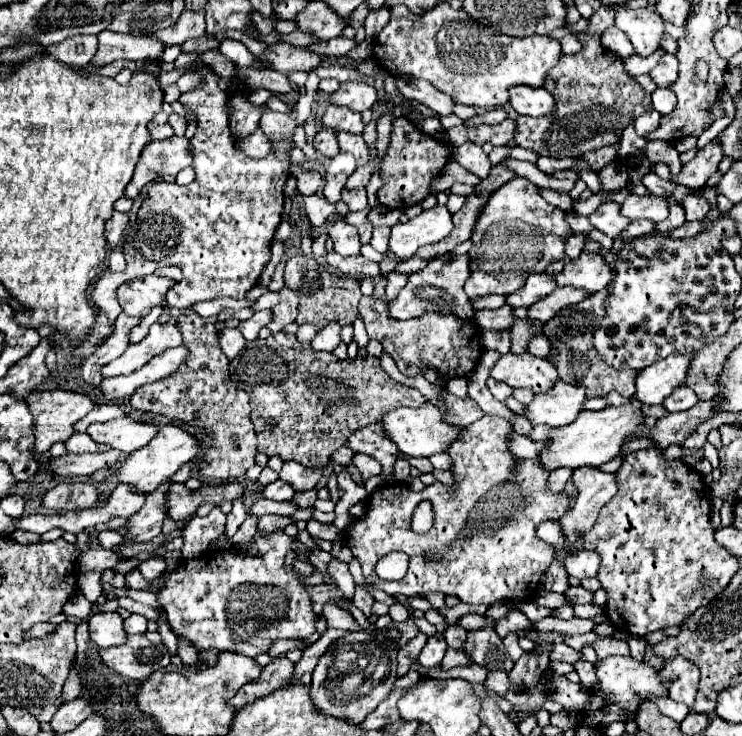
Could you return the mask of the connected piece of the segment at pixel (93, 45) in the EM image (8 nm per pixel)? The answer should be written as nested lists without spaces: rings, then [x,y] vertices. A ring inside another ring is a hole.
[[[73,36],[73,38],[67,38],[62,42],[51,44],[46,49],[48,52],[53,52],[55,58],[61,60],[61,62],[65,62],[67,66],[83,66],[83,68],[95,72],[93,66],[91,66],[91,58],[97,52],[97,38],[95,36]]]

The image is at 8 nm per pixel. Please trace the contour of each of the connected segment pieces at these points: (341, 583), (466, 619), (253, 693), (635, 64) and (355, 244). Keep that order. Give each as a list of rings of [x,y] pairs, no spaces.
[[[331,560],[329,572],[331,572],[333,578],[337,580],[337,586],[339,586],[339,590],[345,594],[345,598],[353,598],[355,582],[353,582],[353,576],[351,576],[347,564],[345,564],[345,562],[339,562],[339,560]]]
[[[465,614],[457,620],[457,626],[465,628],[465,630],[477,630],[477,628],[483,628],[483,626],[493,626],[493,620],[479,616],[479,614]]]
[[[279,656],[279,658],[271,660],[271,662],[261,670],[261,676],[259,676],[257,680],[245,684],[245,686],[235,694],[235,698],[231,700],[231,702],[233,702],[233,708],[235,708],[235,710],[241,710],[241,708],[245,708],[247,704],[251,704],[253,700],[263,698],[263,696],[269,696],[269,694],[275,692],[277,688],[285,686],[291,676],[293,676],[293,662],[291,662],[291,660],[287,660],[285,656]]]
[[[657,50],[653,56],[647,56],[647,58],[641,58],[639,54],[633,54],[625,60],[625,70],[629,70],[633,78],[637,78],[641,74],[647,74],[657,64],[659,56],[663,56],[663,54],[665,54],[663,50]]]
[[[343,218],[331,222],[327,228],[327,234],[333,240],[335,252],[339,252],[341,256],[357,256],[359,254],[361,242],[359,242],[357,228],[347,224]]]

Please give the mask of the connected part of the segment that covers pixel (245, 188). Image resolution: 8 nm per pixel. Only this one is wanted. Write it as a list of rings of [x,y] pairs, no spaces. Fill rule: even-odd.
[[[203,70],[205,84],[197,90],[181,94],[179,102],[191,110],[197,118],[195,136],[189,140],[193,144],[193,170],[195,180],[187,186],[179,186],[175,182],[153,182],[147,190],[147,196],[137,212],[137,228],[129,228],[125,232],[123,254],[127,260],[127,268],[121,274],[107,270],[95,282],[95,290],[91,294],[95,306],[107,314],[109,322],[113,324],[117,316],[123,312],[115,290],[131,280],[153,274],[159,266],[179,266],[183,272],[183,280],[173,286],[167,294],[167,306],[173,310],[187,310],[195,302],[201,300],[215,300],[219,296],[229,296],[243,300],[245,294],[259,282],[259,274],[267,266],[271,258],[271,240],[275,228],[281,222],[283,210],[283,186],[289,178],[289,152],[295,146],[291,140],[275,140],[271,146],[271,154],[265,158],[249,158],[237,146],[233,134],[229,134],[229,116],[223,110],[225,106],[225,92],[219,88],[219,76],[213,70]]]

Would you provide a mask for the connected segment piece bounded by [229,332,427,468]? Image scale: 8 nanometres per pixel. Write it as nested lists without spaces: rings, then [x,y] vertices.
[[[277,332],[267,340],[253,340],[231,360],[231,380],[251,396],[251,422],[257,434],[257,452],[265,456],[279,456],[283,462],[295,460],[307,468],[323,468],[331,454],[343,446],[345,438],[361,426],[381,420],[381,414],[399,406],[423,406],[427,400],[419,390],[395,382],[379,364],[379,360],[365,356],[357,360],[339,362],[329,352],[313,352],[311,344],[301,344],[293,334]]]

